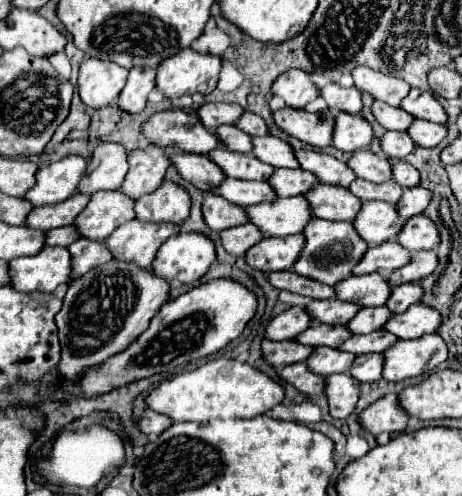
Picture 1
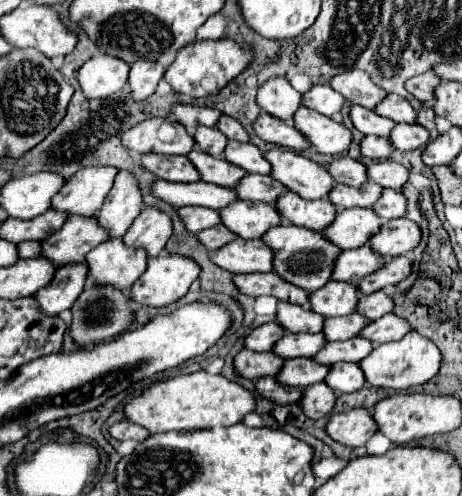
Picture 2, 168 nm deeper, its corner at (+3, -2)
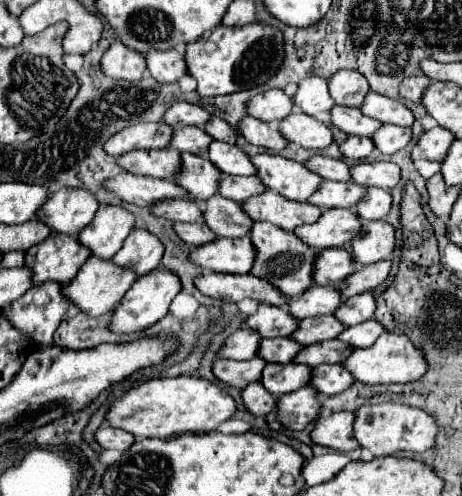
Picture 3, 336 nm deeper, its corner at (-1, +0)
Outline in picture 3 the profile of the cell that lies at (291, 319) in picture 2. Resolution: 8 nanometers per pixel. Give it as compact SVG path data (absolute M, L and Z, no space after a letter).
M259 304L257 312L247 316L245 326L259 332L261 338L275 338L275 336L289 336L297 328L299 320L295 320L291 314L287 314L281 308Z

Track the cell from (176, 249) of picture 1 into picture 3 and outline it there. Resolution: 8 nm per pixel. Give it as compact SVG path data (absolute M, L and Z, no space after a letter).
M157 268L147 276L141 276L133 282L133 286L127 290L127 294L123 296L123 300L119 302L119 306L113 310L113 316L109 320L109 328L115 334L133 334L133 332L143 332L149 326L153 326L155 322L159 322L167 312L169 312L169 304L171 300L181 292L181 282L179 278L165 270L165 268Z

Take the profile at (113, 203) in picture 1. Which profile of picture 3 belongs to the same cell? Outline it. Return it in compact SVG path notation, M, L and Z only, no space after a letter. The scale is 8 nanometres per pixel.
M51 234L45 242L35 244L25 252L25 266L31 270L33 286L43 282L67 284L75 278L87 258L89 250L81 246L77 238Z

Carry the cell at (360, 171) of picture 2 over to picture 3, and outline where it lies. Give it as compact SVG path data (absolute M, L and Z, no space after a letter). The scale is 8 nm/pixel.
M311 156L305 162L307 170L319 174L323 180L337 180L337 182L349 182L351 174L349 174L349 166L343 160L335 160L335 158L325 158L325 156Z

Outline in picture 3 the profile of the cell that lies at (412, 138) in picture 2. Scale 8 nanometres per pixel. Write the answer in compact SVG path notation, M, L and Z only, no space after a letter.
M385 124L379 130L375 130L371 140L373 140L375 148L379 148L379 152L395 154L401 148L405 148L407 142L411 140L411 128L401 128L401 126Z

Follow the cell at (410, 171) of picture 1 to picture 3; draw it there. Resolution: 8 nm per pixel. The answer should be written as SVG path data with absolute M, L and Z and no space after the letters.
M361 162L351 166L351 180L359 186L391 190L399 182L399 166L393 162Z

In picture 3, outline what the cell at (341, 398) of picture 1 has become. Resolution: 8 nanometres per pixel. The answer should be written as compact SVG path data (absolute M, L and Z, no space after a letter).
M303 386L291 394L283 394L277 398L277 422L281 422L289 430L303 430L311 420L317 418L321 404L317 400L317 392L311 386Z

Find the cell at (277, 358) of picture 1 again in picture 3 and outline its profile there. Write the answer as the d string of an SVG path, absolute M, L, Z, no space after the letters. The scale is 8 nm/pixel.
M251 358L251 360L215 360L213 362L213 374L225 382L227 386L245 388L249 382L255 382L261 378L261 372L265 368L265 360Z

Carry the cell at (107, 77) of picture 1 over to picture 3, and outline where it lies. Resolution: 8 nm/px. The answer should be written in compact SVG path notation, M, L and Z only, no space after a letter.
M113 40L111 48L105 52L101 60L101 68L111 78L135 82L145 74L147 64L145 64L145 54L139 54L137 50L123 46L123 42Z

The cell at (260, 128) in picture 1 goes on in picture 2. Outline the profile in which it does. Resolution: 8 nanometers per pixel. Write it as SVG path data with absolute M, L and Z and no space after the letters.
M221 116L217 122L217 128L229 138L229 140L239 140L239 142L249 142L249 134L243 128L243 124L231 116Z

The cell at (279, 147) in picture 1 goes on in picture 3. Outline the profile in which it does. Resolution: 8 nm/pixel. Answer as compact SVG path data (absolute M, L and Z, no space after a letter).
M211 142L209 146L209 160L223 172L231 176L251 176L255 174L255 166L249 162L237 146L225 142Z

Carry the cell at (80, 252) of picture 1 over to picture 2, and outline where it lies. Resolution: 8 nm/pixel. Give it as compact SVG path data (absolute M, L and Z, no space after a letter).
M75 264L75 268L59 268L53 282L41 288L35 296L39 308L49 316L69 310L87 282L87 264Z

